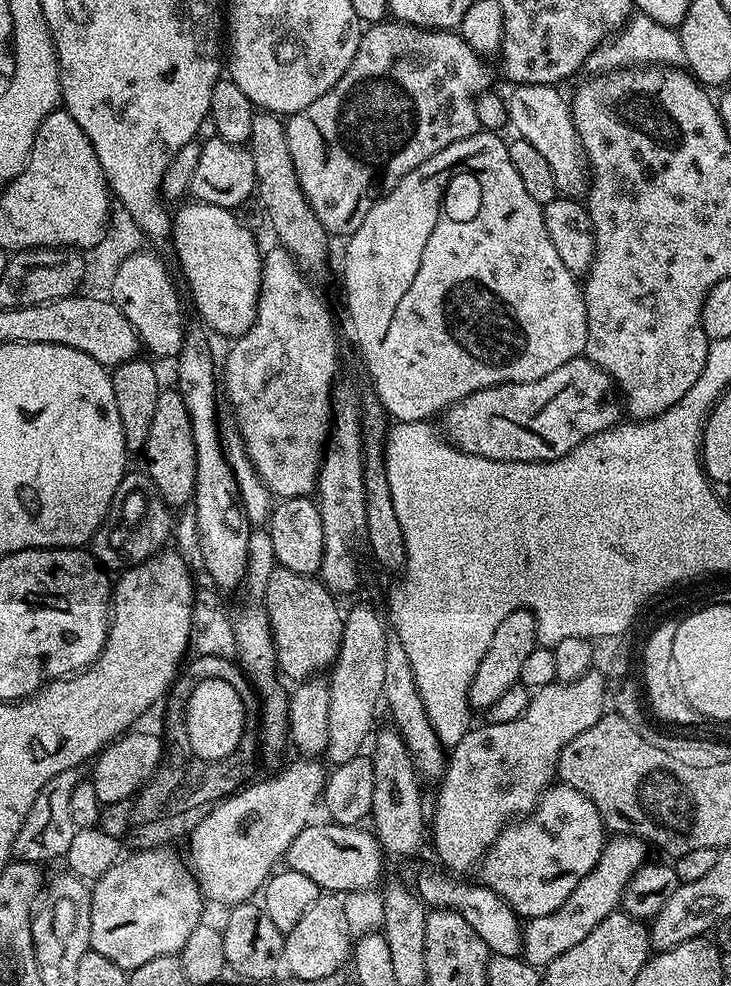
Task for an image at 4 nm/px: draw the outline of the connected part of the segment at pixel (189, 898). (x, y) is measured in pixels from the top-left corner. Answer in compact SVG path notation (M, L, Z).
M171 847L133 851L91 885L91 951L131 970L150 958L177 955L186 946L186 938L202 922L206 901L191 867L172 851Z

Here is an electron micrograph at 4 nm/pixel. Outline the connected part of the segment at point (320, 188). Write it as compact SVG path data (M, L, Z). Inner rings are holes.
M381 22L365 27L358 42L358 50L354 54L354 62L350 62L346 74L342 74L342 78L338 78L338 82L335 82L334 86L330 87L330 90L326 90L320 98L315 98L312 105L289 115L284 125L286 142L290 142L290 158L294 158L294 170L298 174L298 182L302 186L318 222L322 222L324 229L333 237L347 238L351 236L354 230L358 230L358 226L362 226L362 218L366 218L366 214L373 208L376 201L384 193L390 191L398 181L406 178L406 174L410 174L410 170L422 166L422 162L426 162L426 158L434 158L434 154L438 154L438 150L446 150L446 146L450 146L462 138L470 138L475 132L481 131L478 114L475 113L476 97L481 92L487 92L493 87L492 76L488 73L487 66L484 65L487 64L485 57L475 52L460 37L459 31L416 28L413 24L399 22L388 23Z

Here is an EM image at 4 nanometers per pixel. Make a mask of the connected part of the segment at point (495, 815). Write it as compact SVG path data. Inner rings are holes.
M589 670L582 678L577 680L566 680L555 684L547 684L532 692L530 702L526 706L526 710L514 722L502 722L501 724L481 723L482 726L473 726L468 729L466 738L462 738L462 742L458 742L458 746L454 746L450 750L450 755L446 760L446 767L442 779L439 781L440 793L436 796L436 813L430 816L430 844L436 847L436 852L440 855L439 863L443 865L449 873L460 874L456 872L468 872L477 867L484 855L488 853L488 849L492 847L492 843L498 838L500 831L507 828L517 818L523 818L536 809L536 803L540 800L540 795L557 779L556 763L558 762L558 754L562 754L562 750L566 746L566 742L570 742L578 734L582 734L582 730L590 730L590 726L594 726L606 715L604 708L604 690L606 691L605 673L598 670Z

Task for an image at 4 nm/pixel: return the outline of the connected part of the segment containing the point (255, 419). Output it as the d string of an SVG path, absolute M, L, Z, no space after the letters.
M283 246L275 247L263 253L262 286L256 321L244 336L231 341L232 349L224 364L222 360L222 384L232 395L236 416L244 427L242 443L252 469L260 475L260 480L273 497L312 496L332 426L336 324L332 321L332 312L323 294L312 289L308 281L311 279L296 263L292 253Z

